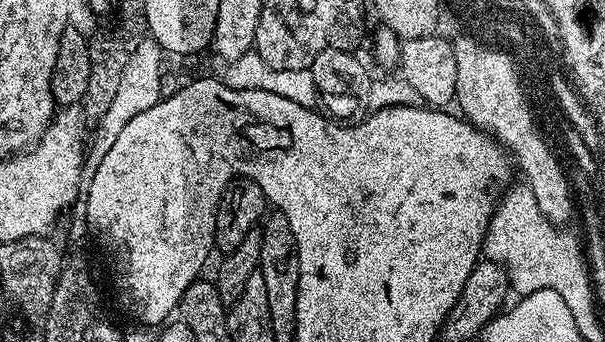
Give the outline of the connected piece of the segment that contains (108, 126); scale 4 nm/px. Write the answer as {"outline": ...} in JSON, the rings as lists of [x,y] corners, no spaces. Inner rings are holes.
{"outline":[[[146,38],[134,46],[134,54],[130,54],[130,62],[126,62],[126,70],[122,70],[122,82],[118,85],[118,91],[114,93],[114,102],[110,102],[110,110],[102,114],[100,120],[95,121],[96,137],[91,137],[86,148],[82,174],[80,175],[80,192],[87,194],[90,190],[90,182],[94,182],[94,174],[98,171],[98,166],[102,158],[110,151],[110,146],[114,146],[118,133],[128,125],[142,110],[150,110],[162,98],[160,92],[160,67],[163,66],[165,57],[162,49],[155,40]],[[161,56],[161,57],[160,57]]]}

